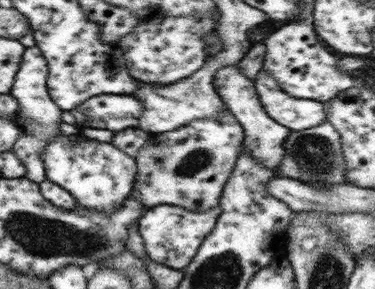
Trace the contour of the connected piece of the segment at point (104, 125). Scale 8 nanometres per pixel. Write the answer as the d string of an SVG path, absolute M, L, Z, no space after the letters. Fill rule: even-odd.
M100 94L79 104L71 114L75 124L82 126L81 130L96 128L118 132L140 124L136 120L136 116L140 114L140 102L124 94Z

